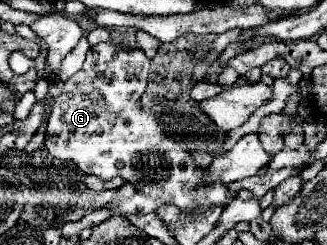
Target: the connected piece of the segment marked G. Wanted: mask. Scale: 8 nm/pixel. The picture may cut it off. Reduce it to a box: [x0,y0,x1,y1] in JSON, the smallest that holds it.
[44,41,226,211]

